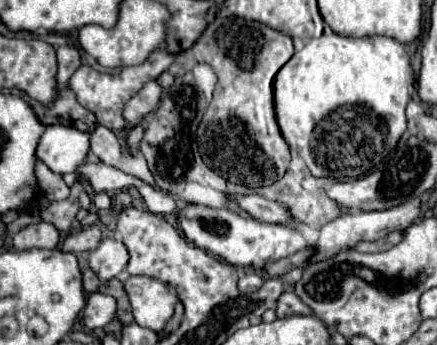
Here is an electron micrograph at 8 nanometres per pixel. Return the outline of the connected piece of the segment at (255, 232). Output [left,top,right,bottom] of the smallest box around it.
[180,205,306,269]

